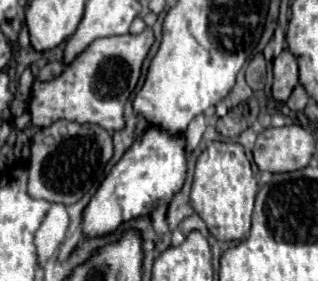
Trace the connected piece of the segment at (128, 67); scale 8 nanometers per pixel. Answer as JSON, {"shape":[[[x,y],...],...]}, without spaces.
{"shape":[[[146,27],[140,35],[118,35],[96,39],[80,57],[76,57],[60,77],[50,81],[34,81],[30,97],[30,117],[32,125],[48,127],[58,119],[96,123],[108,131],[118,131],[124,127],[124,105],[132,95],[142,63],[154,43],[154,33]]]}

